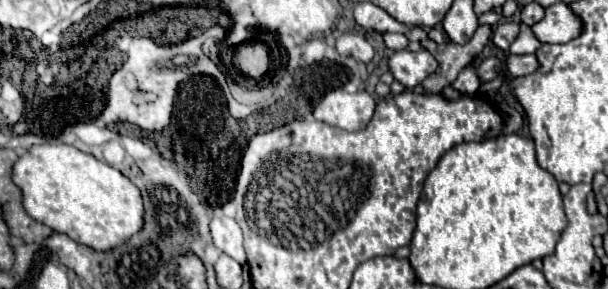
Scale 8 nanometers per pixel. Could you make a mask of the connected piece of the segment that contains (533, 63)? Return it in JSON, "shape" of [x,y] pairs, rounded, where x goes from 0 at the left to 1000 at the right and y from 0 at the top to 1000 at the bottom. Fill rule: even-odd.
{"shape":[[[868,187],[868,194],[839,194],[836,201],[836,249],[842,263],[868,263],[875,249],[882,249],[888,235],[888,215],[878,187]]]}

